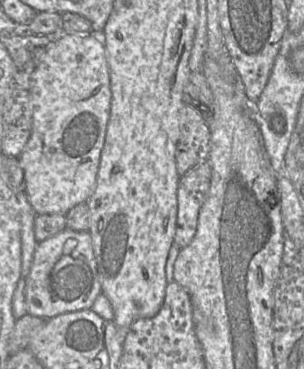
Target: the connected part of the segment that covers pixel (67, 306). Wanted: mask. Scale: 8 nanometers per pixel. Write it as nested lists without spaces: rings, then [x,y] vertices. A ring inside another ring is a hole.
[[[66,228],[38,242],[25,284],[28,314],[51,319],[60,314],[91,309],[101,293],[97,262],[88,231],[77,232]]]

